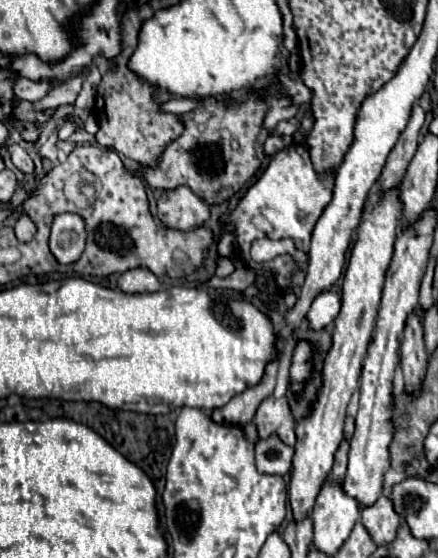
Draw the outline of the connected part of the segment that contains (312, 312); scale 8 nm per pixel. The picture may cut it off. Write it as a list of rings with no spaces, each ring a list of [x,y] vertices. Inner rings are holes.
[[[321,291],[315,297],[315,301],[307,313],[309,325],[313,329],[323,329],[335,321],[339,311],[341,311],[341,295],[337,291]]]

